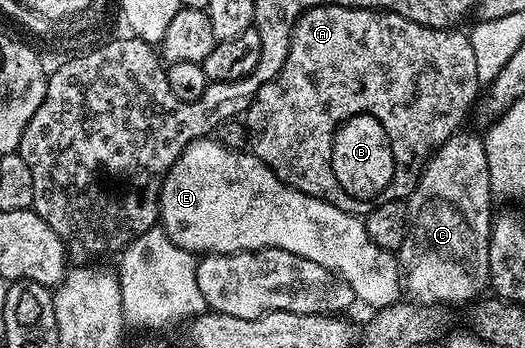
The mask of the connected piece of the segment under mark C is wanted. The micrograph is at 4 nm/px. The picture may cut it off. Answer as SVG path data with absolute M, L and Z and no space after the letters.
M460 130L431 153L416 188L405 200L407 233L397 250L401 284L416 304L470 305L488 287L489 238L493 223L489 166L483 136Z

